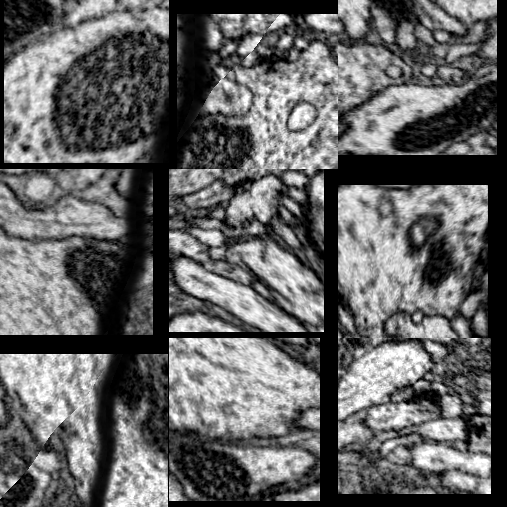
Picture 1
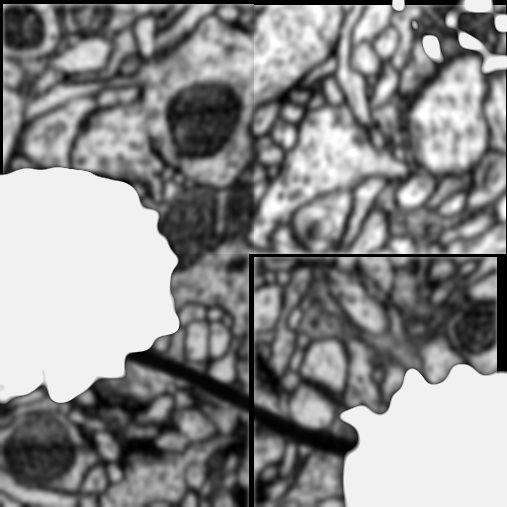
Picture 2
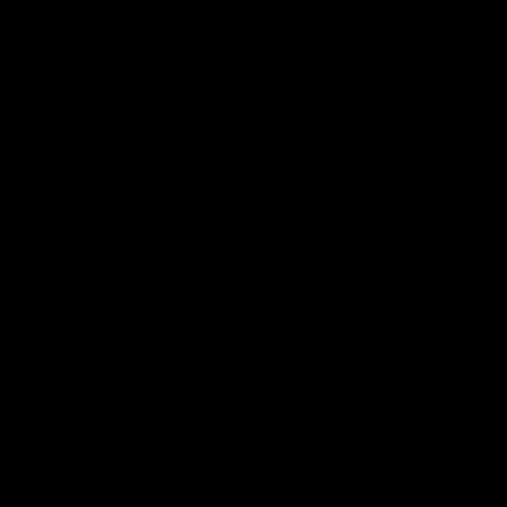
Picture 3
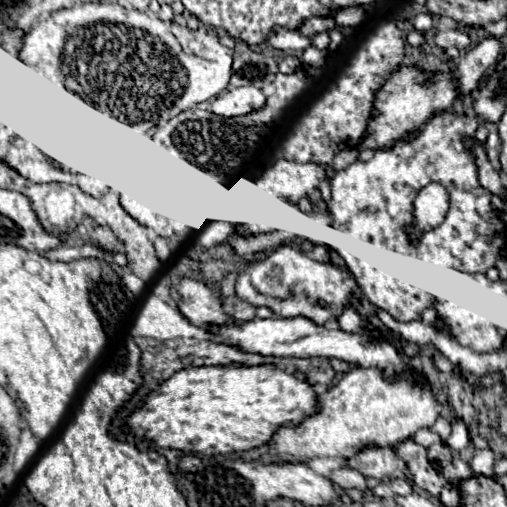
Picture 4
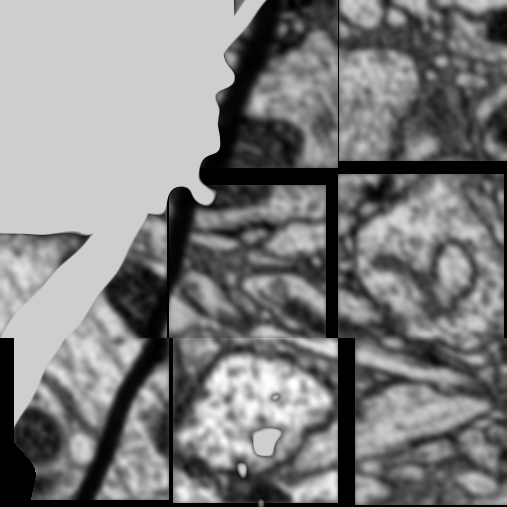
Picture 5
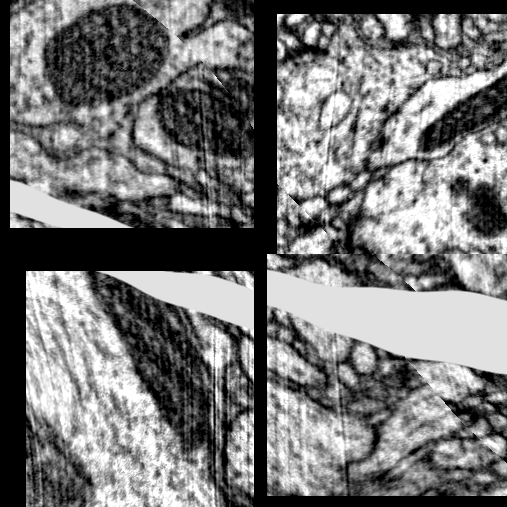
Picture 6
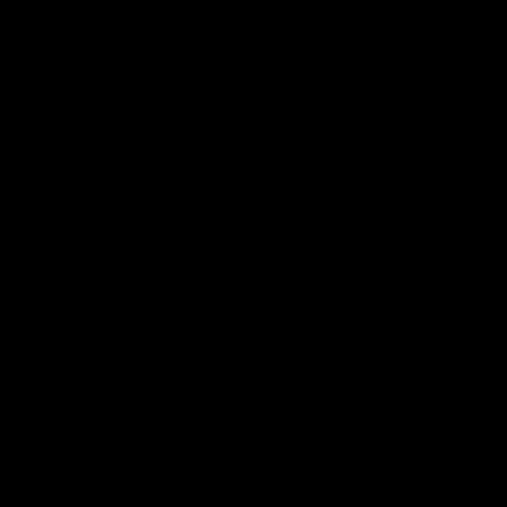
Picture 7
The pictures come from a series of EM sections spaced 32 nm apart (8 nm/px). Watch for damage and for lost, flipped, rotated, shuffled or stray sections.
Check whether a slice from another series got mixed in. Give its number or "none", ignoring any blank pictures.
2

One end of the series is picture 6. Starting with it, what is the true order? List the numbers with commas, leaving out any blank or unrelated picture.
6, 1, 4, 5

